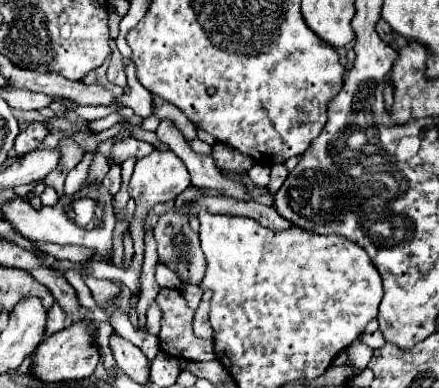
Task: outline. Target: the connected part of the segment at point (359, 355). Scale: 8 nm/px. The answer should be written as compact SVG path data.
M358 340L349 346L347 351L350 365L360 370L367 367L374 352L373 349Z

